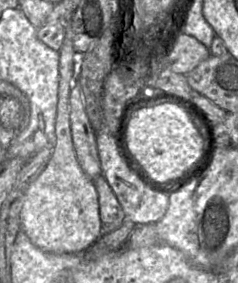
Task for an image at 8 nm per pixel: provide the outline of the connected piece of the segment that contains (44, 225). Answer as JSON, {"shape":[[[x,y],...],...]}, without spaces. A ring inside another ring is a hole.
{"shape":[[[71,16],[64,22],[64,40],[59,50],[59,87],[55,120],[55,146],[52,155],[37,178],[27,187],[20,212],[21,229],[39,249],[53,254],[73,254],[91,247],[102,235],[98,194],[91,180],[80,167],[73,147],[70,129],[69,95],[78,78],[78,54],[73,47]]]}

